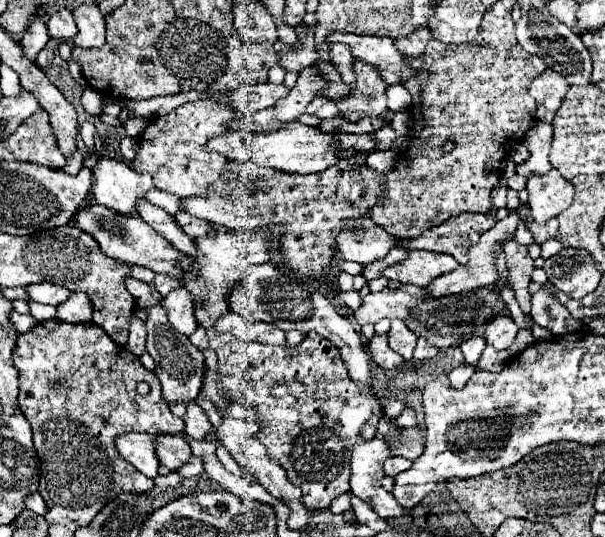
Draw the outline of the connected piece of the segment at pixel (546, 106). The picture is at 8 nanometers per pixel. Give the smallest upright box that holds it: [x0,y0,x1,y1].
[530,68,570,122]

